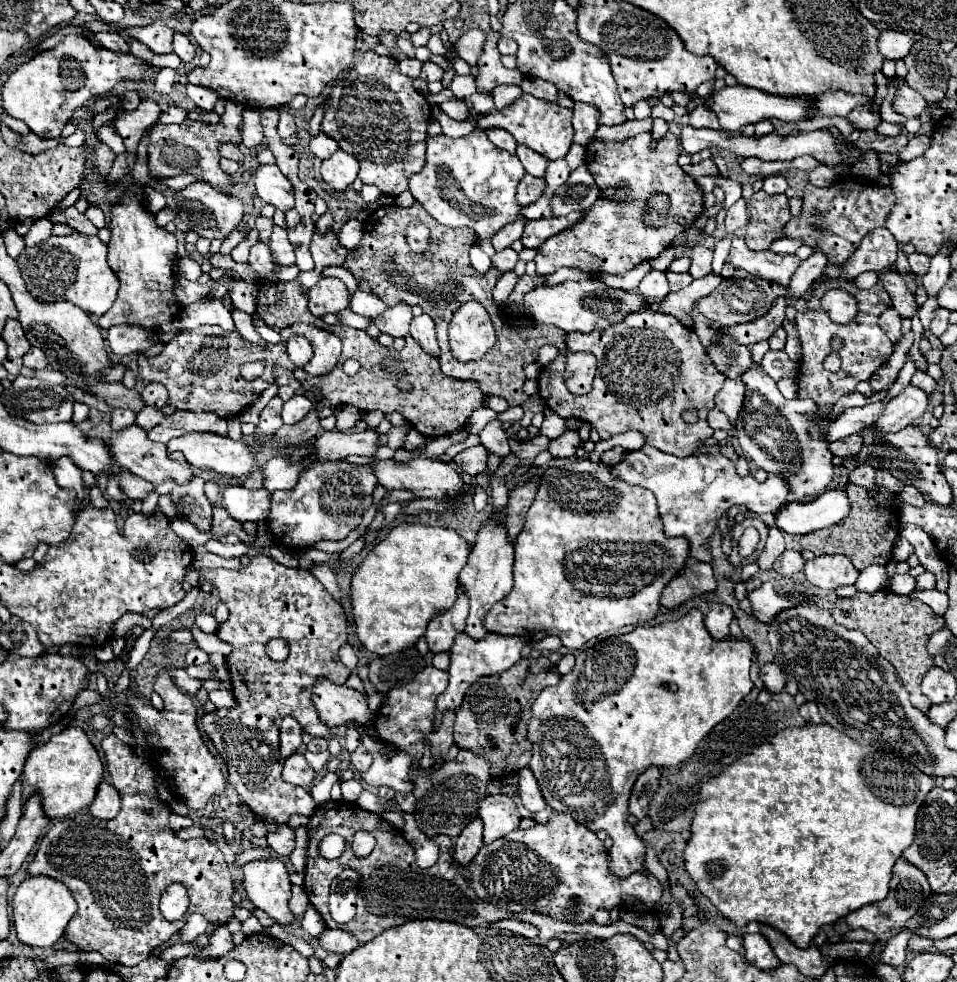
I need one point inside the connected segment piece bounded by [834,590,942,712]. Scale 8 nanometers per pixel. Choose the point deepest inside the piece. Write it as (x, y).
(899, 626)

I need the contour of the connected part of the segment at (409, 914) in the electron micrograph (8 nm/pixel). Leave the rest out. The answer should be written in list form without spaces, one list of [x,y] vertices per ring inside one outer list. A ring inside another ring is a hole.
[[[340,800],[340,802],[324,802],[320,804],[308,822],[308,858],[306,858],[306,872],[304,872],[304,890],[308,894],[309,903],[318,910],[324,918],[328,928],[342,928],[336,924],[328,914],[328,898],[331,882],[344,868],[352,868],[360,874],[360,888],[358,888],[358,908],[356,918],[344,926],[350,934],[354,934],[360,944],[370,942],[378,934],[382,934],[386,928],[394,928],[400,924],[406,924],[410,920],[444,920],[444,922],[456,922],[468,928],[484,926],[488,922],[496,922],[504,918],[504,910],[494,906],[492,902],[480,900],[474,890],[468,886],[466,878],[458,874],[454,862],[452,862],[452,848],[454,842],[448,836],[436,836],[434,842],[440,846],[440,858],[438,862],[428,868],[420,870],[414,862],[414,848],[406,842],[406,838],[390,826],[384,818],[378,814],[366,812],[360,806]],[[358,830],[366,830],[376,838],[376,848],[368,858],[356,858],[352,852],[352,836]],[[326,834],[340,834],[346,842],[346,848],[338,860],[324,860],[318,854],[318,842]]]

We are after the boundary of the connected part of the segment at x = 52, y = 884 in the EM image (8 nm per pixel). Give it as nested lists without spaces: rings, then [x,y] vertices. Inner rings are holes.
[[[26,878],[18,886],[12,900],[12,918],[20,944],[40,946],[40,948],[54,946],[54,942],[64,934],[64,928],[74,916],[76,908],[78,906],[74,904],[70,890],[62,882],[50,878]]]

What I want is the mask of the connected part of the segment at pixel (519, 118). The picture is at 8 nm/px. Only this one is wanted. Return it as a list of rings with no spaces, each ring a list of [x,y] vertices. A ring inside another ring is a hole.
[[[522,94],[514,104],[510,104],[504,110],[496,110],[488,116],[484,116],[478,122],[480,130],[488,130],[488,128],[504,128],[508,130],[514,140],[518,144],[526,144],[528,148],[532,148],[534,152],[542,154],[548,160],[558,160],[564,158],[572,146],[572,138],[574,138],[574,130],[572,130],[572,110],[560,108],[554,102],[546,102],[540,98],[534,98],[530,94]]]

